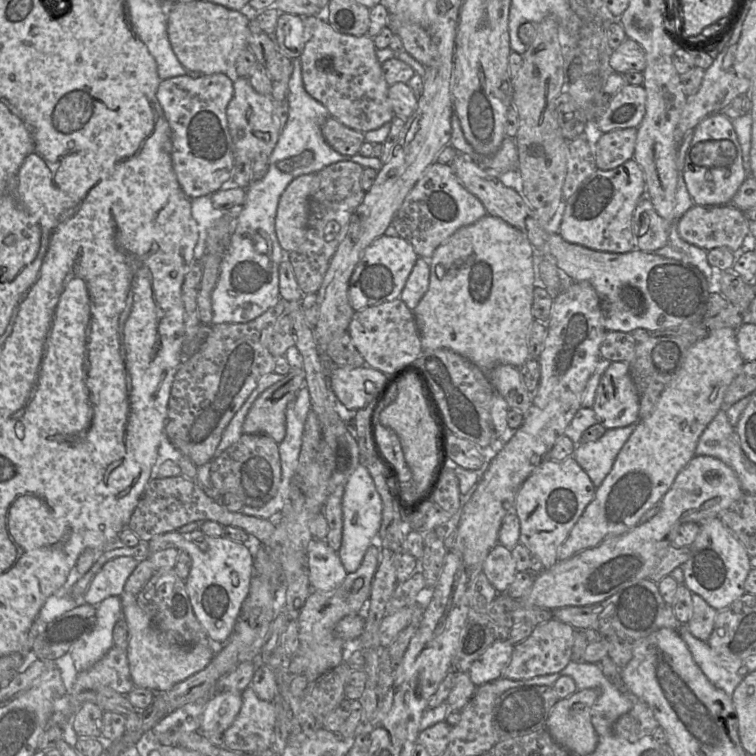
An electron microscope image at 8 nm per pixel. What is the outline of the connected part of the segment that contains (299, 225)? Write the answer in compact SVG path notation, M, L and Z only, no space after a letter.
M317 173L292 180L280 196L275 231L281 248L289 253L303 241L309 218L310 197L318 188Z

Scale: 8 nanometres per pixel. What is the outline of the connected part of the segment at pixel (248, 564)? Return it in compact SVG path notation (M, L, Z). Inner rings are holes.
M178 531L154 536L149 541L149 551L154 553L168 548L186 552L192 565L185 580L193 611L209 637L224 643L232 634L242 604L247 598L253 575L253 556L242 542L224 536L207 536L203 542L194 543Z

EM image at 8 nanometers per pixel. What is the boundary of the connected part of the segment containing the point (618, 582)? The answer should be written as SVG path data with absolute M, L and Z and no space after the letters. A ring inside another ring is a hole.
M694 456L676 476L660 501L658 513L628 532L610 537L535 576L531 591L519 600L525 606L554 610L568 606L588 606L604 601L630 584L647 579L670 545L670 534L680 525L718 517L744 491L734 470L711 456Z

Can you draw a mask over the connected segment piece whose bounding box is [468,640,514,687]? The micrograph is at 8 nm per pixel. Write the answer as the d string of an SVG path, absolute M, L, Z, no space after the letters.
M506 641L492 644L471 665L468 676L476 687L492 683L502 677L510 662L514 645Z

